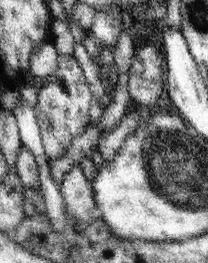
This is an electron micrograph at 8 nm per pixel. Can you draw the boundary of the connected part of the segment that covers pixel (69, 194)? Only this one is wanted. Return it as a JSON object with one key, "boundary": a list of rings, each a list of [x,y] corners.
{"boundary":[[[75,165],[69,173],[65,173],[59,186],[67,212],[73,216],[73,224],[81,233],[94,219],[93,191],[81,165]]]}

